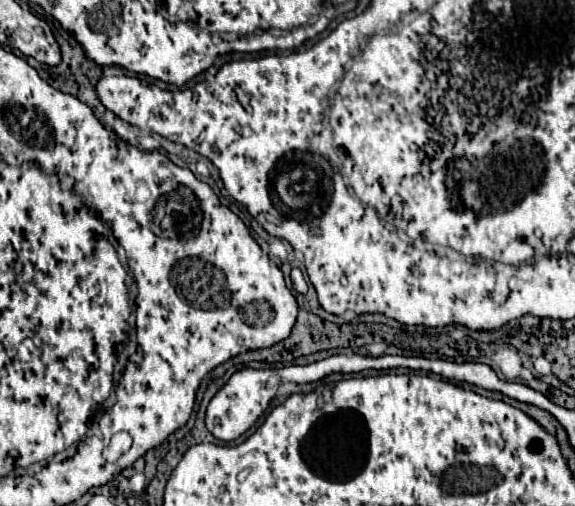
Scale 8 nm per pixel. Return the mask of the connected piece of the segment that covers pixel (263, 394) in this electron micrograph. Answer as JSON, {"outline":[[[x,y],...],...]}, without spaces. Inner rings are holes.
{"outline":[[[241,369],[237,371],[229,383],[211,399],[207,407],[207,429],[213,437],[221,441],[235,441],[239,435],[249,431],[257,423],[257,419],[269,409],[271,399],[277,395],[283,377],[277,369]]]}

